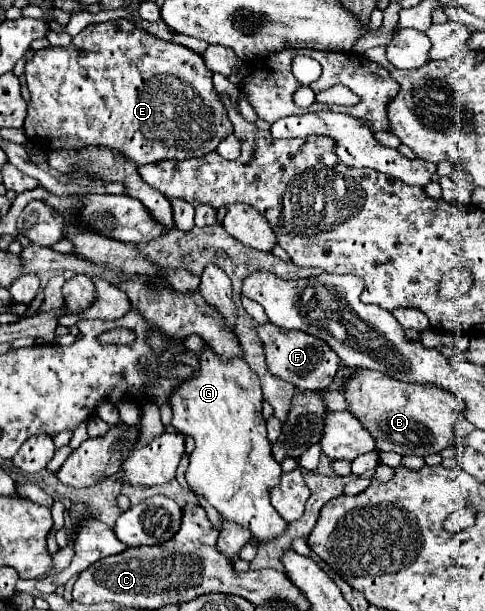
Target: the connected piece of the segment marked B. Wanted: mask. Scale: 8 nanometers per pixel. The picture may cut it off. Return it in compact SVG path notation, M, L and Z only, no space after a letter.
M359 369L351 381L345 385L345 397L349 403L349 411L369 429L369 433L377 441L377 451L395 451L399 455L419 455L427 457L433 453L441 453L443 449L455 445L455 425L463 417L463 403L447 389L433 383L407 383L387 377L377 371Z

